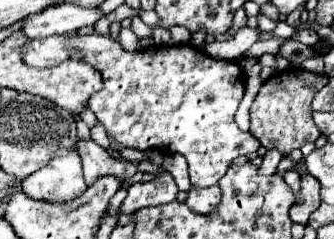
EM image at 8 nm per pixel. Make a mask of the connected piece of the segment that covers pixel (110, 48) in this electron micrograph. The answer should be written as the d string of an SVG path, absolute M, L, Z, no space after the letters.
M100 34L73 35L70 36L70 38L68 38L68 36L50 36L50 38L42 38L42 40L30 40L30 42L26 42L26 44L20 48L20 54L22 54L22 62L24 62L26 66L46 68L46 66L56 66L56 64L62 64L62 62L70 60L70 56L72 56L74 50L82 54L82 60L84 60L86 64L94 66L94 68L102 74L104 90L98 92L94 98L90 98L90 106L88 106L88 108L96 114L96 118L100 120L100 124L106 128L108 136L114 138L120 146L130 146L130 148L136 148L136 150L148 150L148 148L166 150L166 148L168 148L170 152L182 154L182 156L186 158L186 162L188 162L192 186L196 186L196 188L208 188L208 186L218 184L218 180L226 174L226 170L228 170L228 166L230 166L230 162L232 162L234 158L238 158L238 156L242 156L242 154L256 152L256 150L260 148L260 142L258 142L250 132L242 132L242 130L236 126L236 122L234 122L236 108L238 108L238 104L240 104L240 100L242 100L242 96L244 96L244 74L240 76L240 64L238 64L236 60L214 60L214 58L210 58L208 54L204 56L204 50L202 50L202 48L192 48L190 44L188 44L188 46L186 46L186 44L184 44L184 46L164 46L164 48L162 48L162 46L150 46L150 48L146 48L146 50L142 50L142 52L126 52L126 50L122 50L122 46L120 46L118 42L114 42L112 38Z

